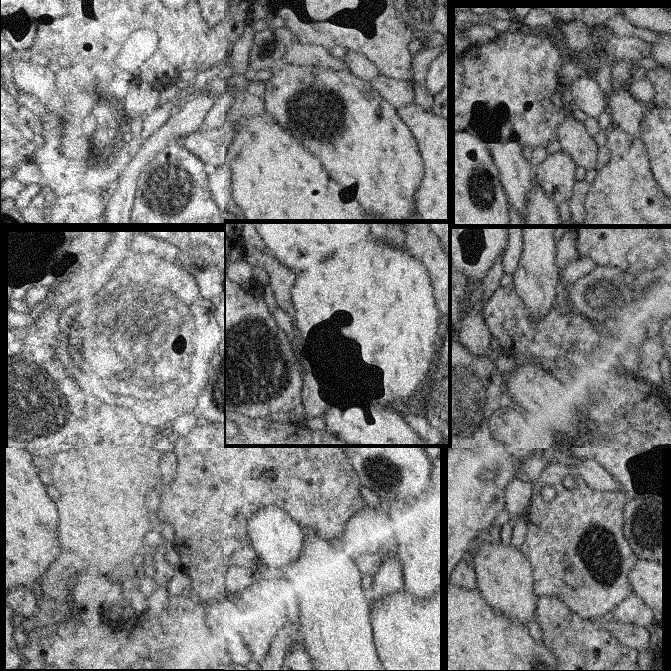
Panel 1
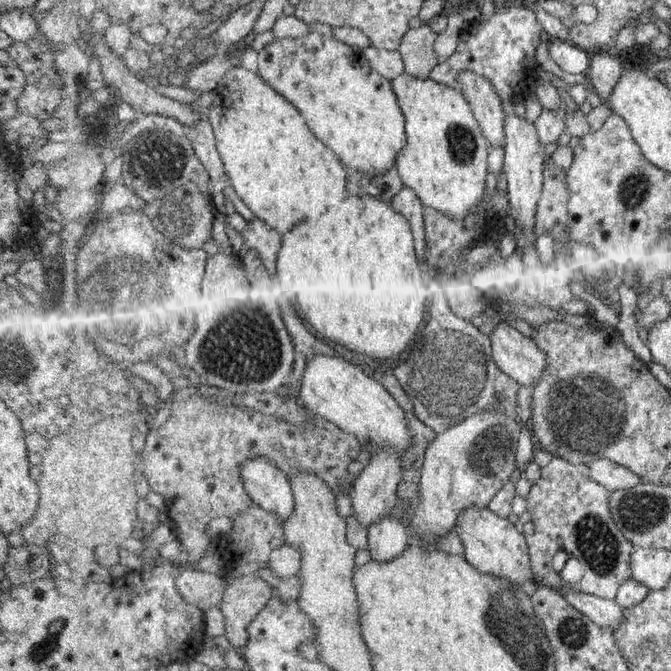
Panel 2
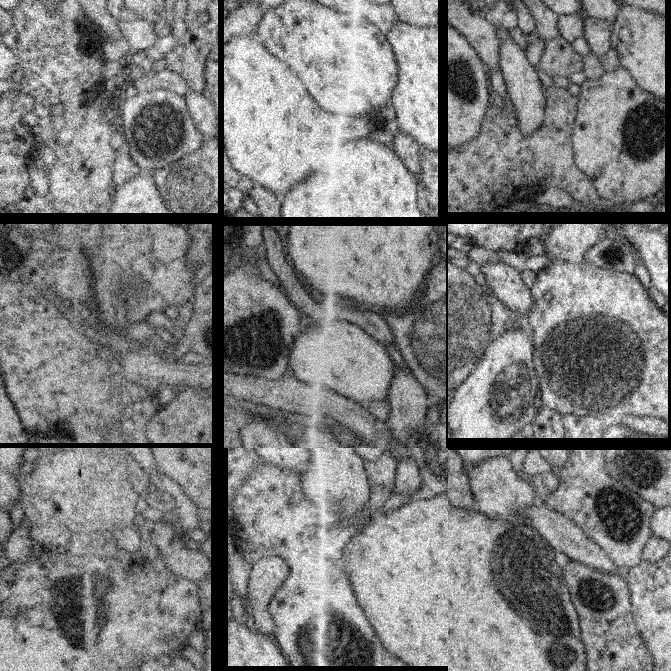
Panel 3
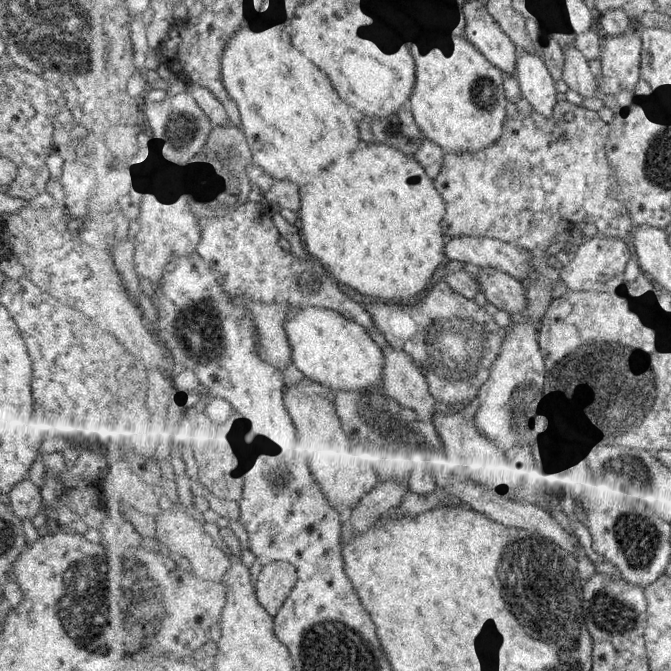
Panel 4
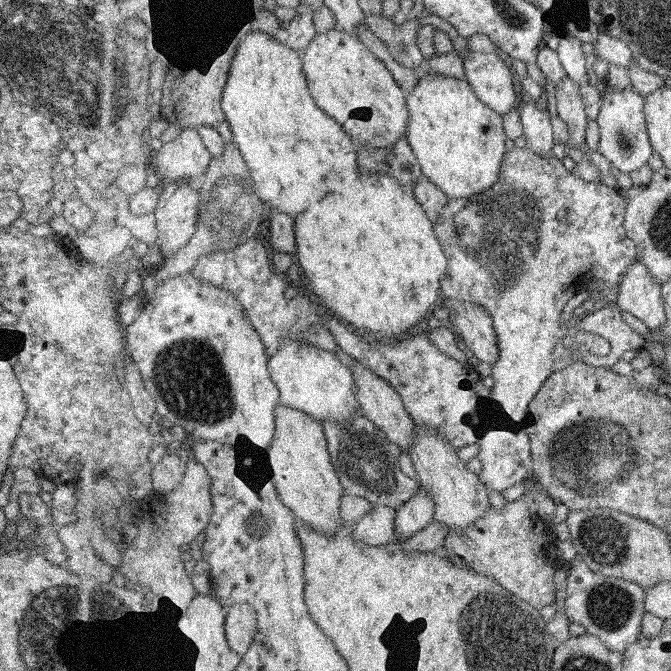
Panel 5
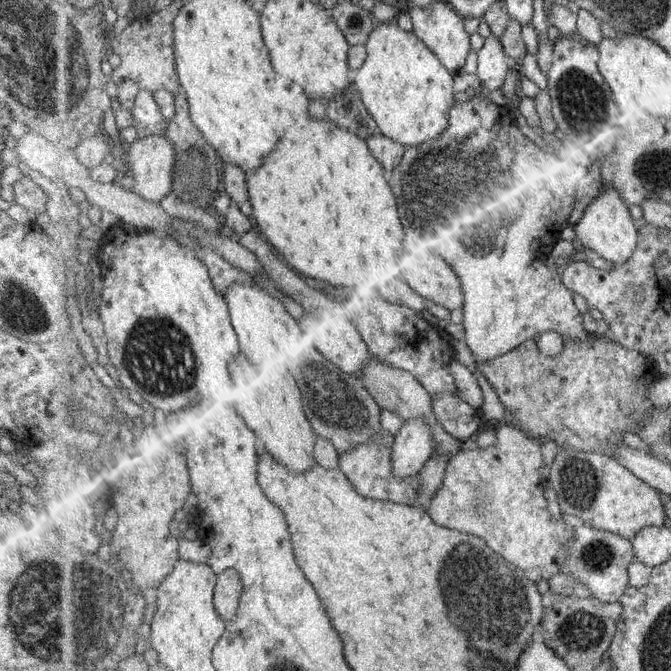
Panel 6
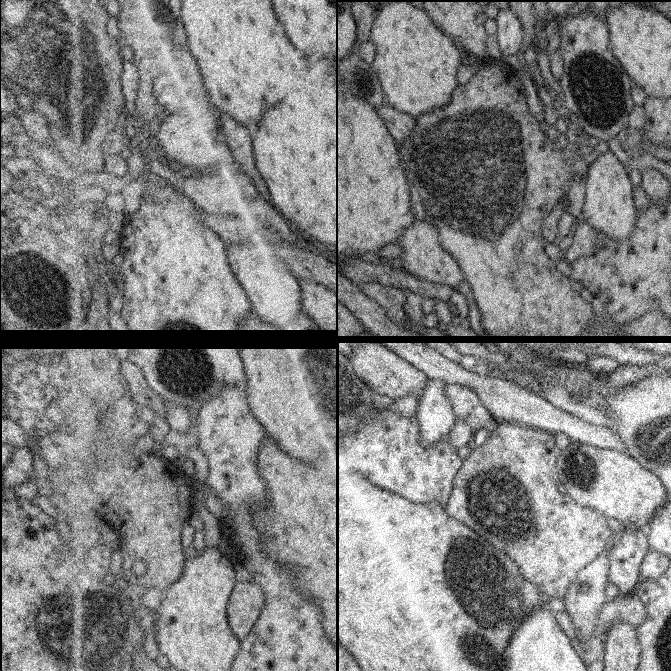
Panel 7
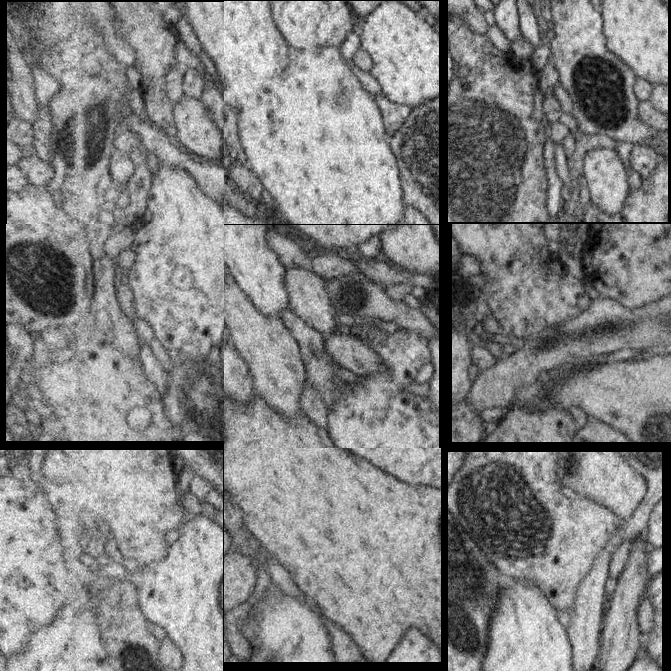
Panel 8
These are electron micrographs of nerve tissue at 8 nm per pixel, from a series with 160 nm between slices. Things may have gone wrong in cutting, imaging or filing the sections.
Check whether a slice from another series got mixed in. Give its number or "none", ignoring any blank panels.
none

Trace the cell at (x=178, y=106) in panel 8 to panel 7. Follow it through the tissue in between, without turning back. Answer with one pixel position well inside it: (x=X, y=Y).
(x=188, y=141)

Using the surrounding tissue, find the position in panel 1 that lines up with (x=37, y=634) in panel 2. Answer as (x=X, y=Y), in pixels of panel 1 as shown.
(x=53, y=664)

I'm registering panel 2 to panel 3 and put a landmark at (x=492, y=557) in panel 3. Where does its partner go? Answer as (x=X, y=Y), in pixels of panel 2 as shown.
(x=471, y=588)

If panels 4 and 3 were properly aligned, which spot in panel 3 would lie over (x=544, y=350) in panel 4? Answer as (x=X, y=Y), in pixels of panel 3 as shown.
(x=531, y=322)

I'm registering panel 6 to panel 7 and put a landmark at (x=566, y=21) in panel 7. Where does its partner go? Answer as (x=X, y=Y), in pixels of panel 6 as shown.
(x=555, y=36)

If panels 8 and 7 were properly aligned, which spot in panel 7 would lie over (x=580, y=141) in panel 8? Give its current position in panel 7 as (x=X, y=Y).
(x=582, y=139)

